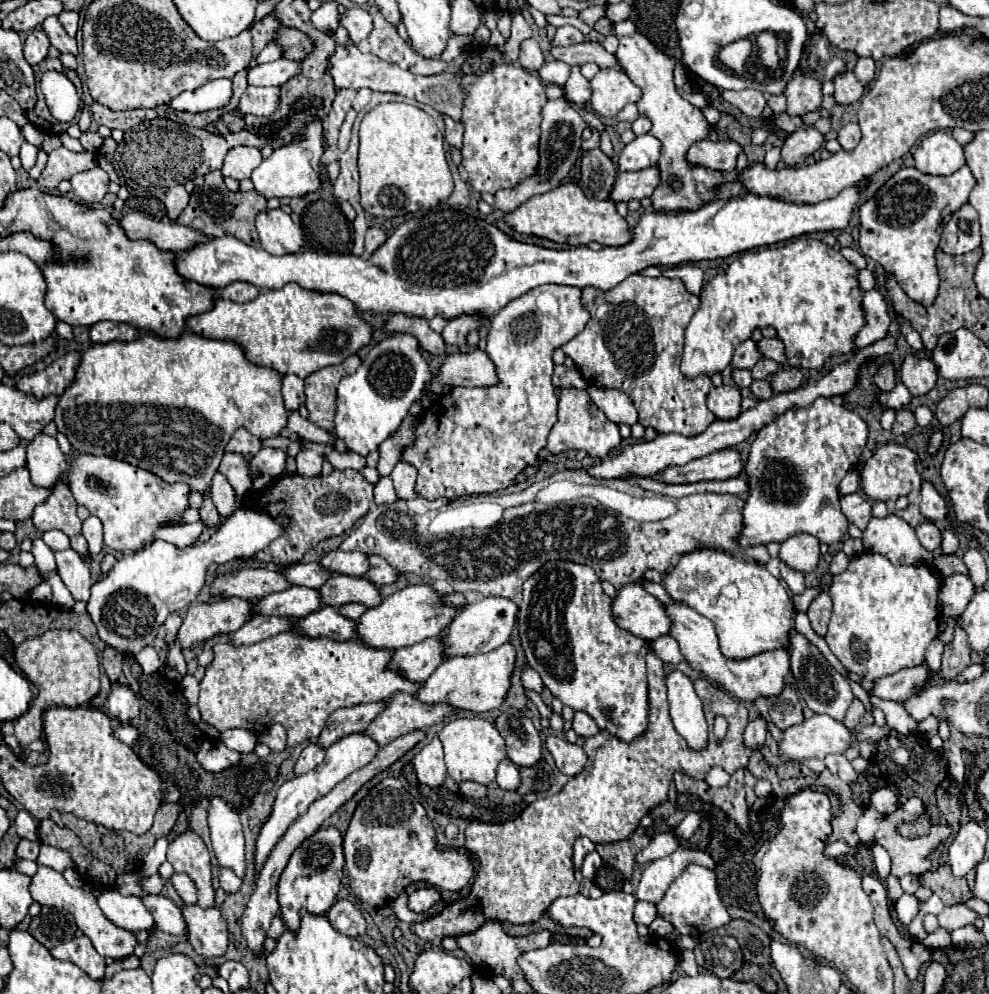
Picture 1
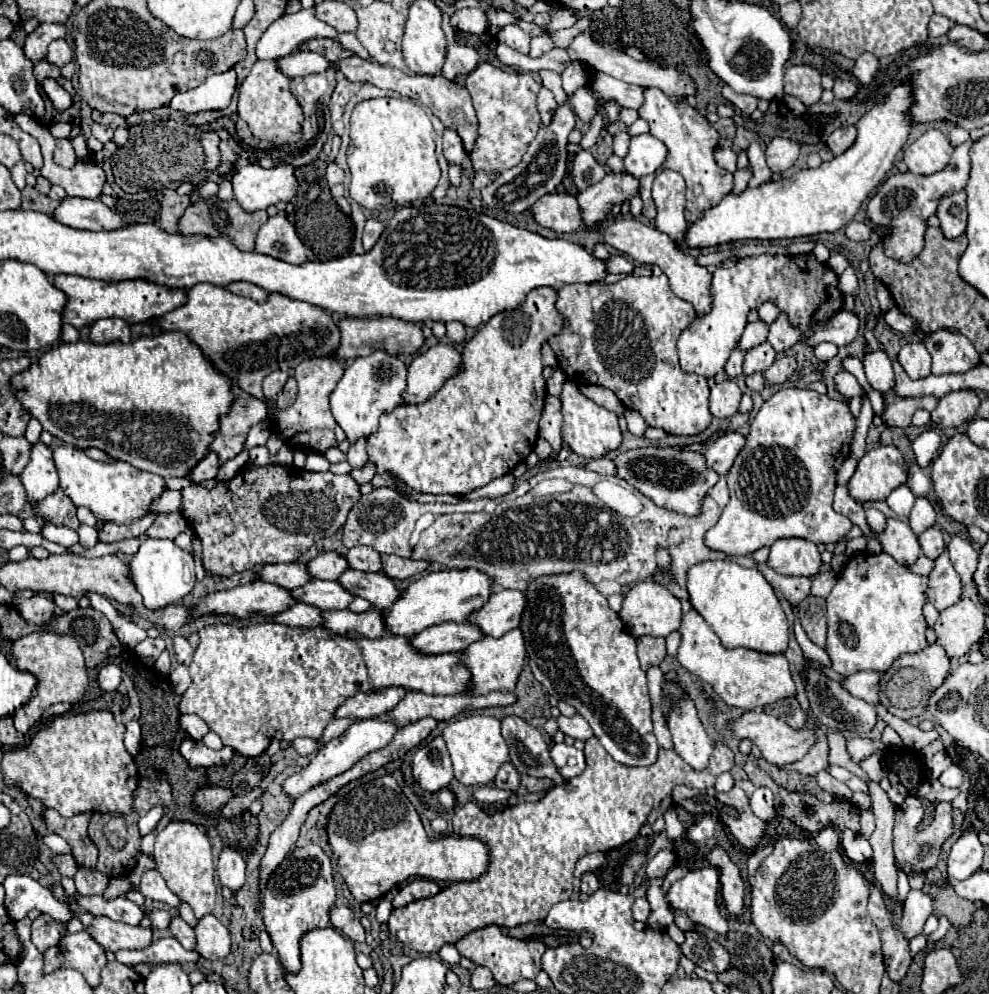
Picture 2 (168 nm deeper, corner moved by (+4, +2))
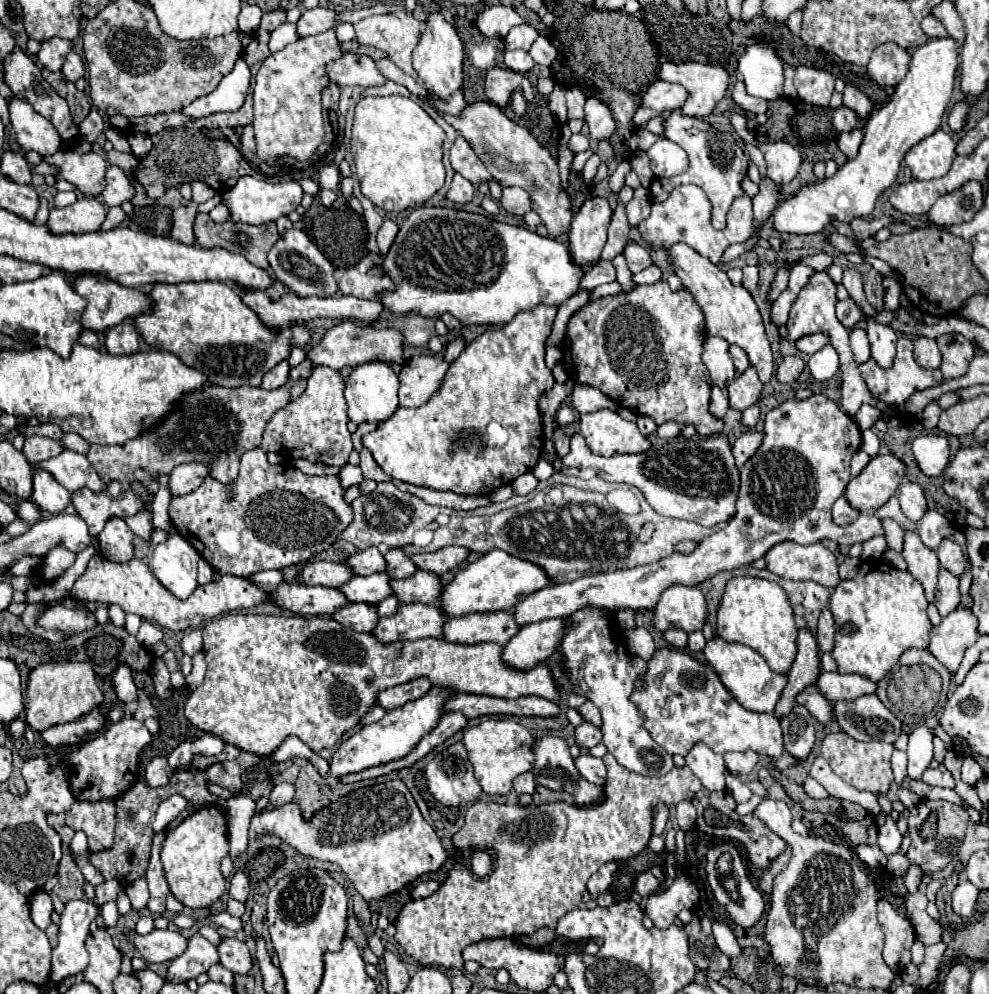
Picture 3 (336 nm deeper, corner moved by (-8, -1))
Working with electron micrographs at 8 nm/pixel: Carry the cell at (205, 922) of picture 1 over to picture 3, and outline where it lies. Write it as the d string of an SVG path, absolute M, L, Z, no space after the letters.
M222 937L218 945L218 955L220 955L220 963L232 973L244 975L252 967L252 957L246 943L234 937Z

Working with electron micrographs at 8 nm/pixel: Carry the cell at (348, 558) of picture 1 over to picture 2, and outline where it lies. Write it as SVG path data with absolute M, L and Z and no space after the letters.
M356 546L346 552L346 560L350 568L362 570L362 572L382 572L382 558L380 552L368 546Z

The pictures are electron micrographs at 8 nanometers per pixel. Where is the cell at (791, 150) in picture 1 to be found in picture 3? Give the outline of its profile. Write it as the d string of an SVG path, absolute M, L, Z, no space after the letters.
M776 141L760 145L760 149L764 153L770 179L774 179L780 185L786 185L798 175L802 165L802 155L794 145L786 141Z

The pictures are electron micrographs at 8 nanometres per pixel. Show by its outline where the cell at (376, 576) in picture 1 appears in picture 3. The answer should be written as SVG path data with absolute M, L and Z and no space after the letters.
M444 547L438 549L434 553L418 553L418 555L410 555L412 563L416 563L418 569L422 571L432 571L436 575L442 575L454 567L458 567L464 559L468 557L468 549L464 547Z

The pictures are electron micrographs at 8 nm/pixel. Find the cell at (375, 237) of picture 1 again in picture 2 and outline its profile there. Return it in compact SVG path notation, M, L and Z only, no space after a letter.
M368 220L366 222L366 228L364 228L364 250L366 252L376 244L382 230L384 230L384 224L380 220Z

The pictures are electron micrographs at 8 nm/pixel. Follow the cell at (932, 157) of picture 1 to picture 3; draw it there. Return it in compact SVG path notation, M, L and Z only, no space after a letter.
M938 129L934 135L922 139L920 143L916 143L916 147L912 147L906 155L906 165L912 169L912 175L916 179L922 179L922 181L930 181L930 179L938 179L938 177L944 177L950 167L952 167L952 161L956 159L956 141L952 135L944 133L942 129Z

